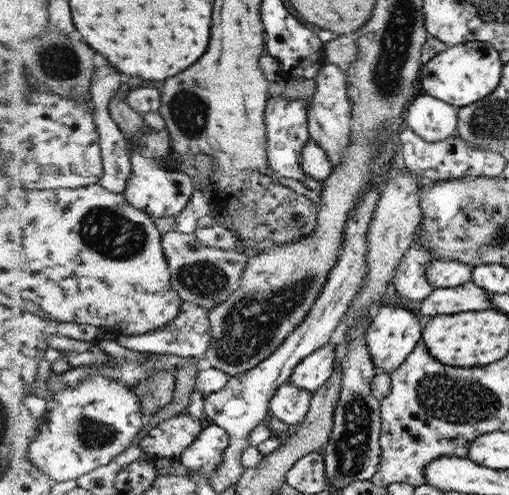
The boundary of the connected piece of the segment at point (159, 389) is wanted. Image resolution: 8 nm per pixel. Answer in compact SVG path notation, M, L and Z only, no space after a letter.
M152 369L152 375L136 386L142 399L145 416L152 416L162 411L174 401L178 378L175 369Z

